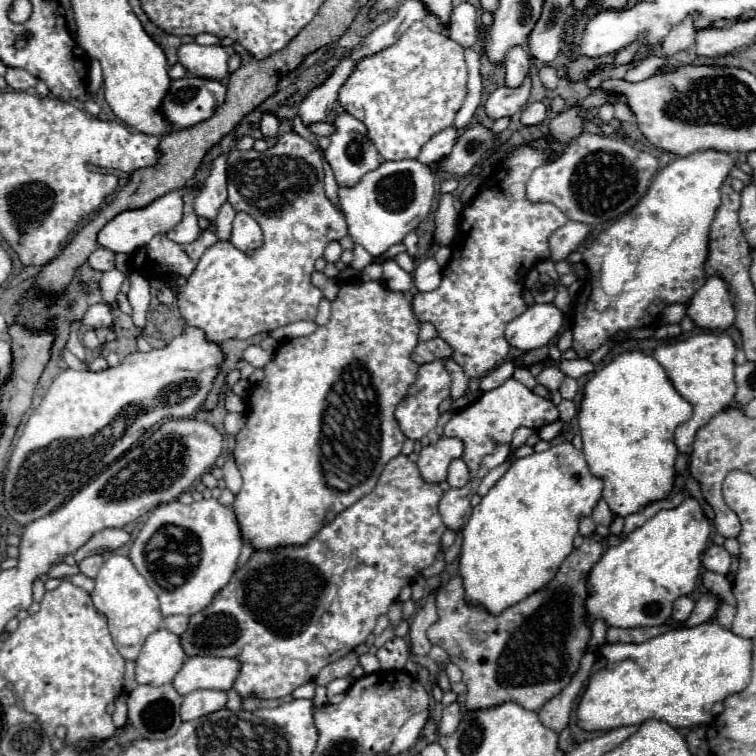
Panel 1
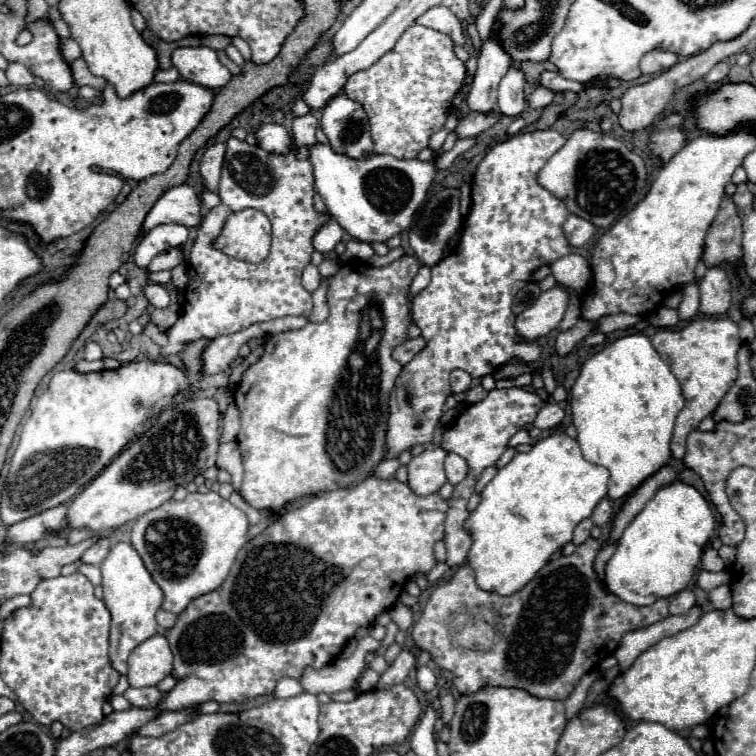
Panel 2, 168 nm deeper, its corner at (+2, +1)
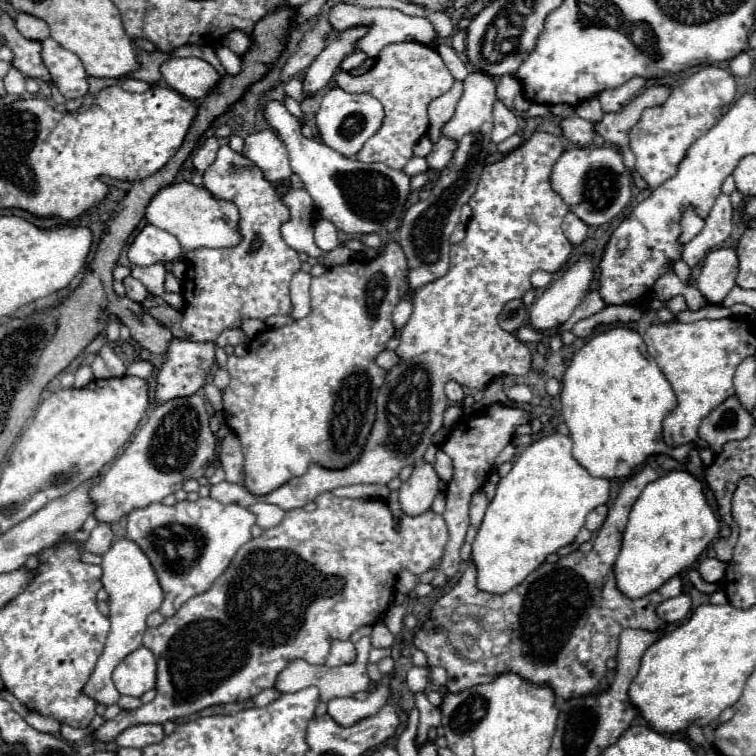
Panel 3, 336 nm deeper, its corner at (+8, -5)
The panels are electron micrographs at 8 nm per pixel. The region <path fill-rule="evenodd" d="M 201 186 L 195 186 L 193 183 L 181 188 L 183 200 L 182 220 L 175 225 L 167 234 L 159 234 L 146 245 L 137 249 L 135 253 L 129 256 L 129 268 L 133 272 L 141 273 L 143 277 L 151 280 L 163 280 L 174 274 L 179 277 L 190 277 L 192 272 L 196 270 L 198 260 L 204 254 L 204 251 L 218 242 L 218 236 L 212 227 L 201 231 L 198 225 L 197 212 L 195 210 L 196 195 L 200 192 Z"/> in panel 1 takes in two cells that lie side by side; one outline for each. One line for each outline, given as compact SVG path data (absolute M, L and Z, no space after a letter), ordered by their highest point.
M193 183L181 188L183 200L182 220L175 225L171 231L168 231L167 236L171 241L181 244L188 244L196 241L201 235L201 228L198 225L197 212L195 210L196 195L200 192L201 186L195 186Z
M212 227L201 231L198 239L188 244L171 241L167 234L159 234L129 256L129 268L133 272L141 273L143 277L150 281L167 279L174 273L181 278L187 278L196 270L198 260L204 254L204 251L218 241L218 236L216 236L216 232Z

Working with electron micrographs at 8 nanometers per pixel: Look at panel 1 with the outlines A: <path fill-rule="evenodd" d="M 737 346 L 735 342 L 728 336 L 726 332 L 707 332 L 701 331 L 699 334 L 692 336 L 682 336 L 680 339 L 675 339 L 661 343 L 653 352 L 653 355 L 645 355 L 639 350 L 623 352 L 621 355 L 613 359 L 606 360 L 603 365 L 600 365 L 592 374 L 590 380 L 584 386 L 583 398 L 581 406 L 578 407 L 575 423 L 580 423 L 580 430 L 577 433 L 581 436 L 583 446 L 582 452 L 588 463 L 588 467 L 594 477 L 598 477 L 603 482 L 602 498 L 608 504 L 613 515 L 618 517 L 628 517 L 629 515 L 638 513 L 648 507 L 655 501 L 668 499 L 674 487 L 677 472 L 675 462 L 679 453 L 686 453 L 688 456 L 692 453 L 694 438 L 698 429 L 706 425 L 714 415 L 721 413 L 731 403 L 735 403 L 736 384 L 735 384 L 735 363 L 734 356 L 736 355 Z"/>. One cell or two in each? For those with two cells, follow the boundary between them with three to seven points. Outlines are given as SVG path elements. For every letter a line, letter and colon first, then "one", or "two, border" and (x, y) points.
A: two, border (653, 355), (673, 388), (691, 406), (691, 417), (674, 430), (675, 446), (679, 452)

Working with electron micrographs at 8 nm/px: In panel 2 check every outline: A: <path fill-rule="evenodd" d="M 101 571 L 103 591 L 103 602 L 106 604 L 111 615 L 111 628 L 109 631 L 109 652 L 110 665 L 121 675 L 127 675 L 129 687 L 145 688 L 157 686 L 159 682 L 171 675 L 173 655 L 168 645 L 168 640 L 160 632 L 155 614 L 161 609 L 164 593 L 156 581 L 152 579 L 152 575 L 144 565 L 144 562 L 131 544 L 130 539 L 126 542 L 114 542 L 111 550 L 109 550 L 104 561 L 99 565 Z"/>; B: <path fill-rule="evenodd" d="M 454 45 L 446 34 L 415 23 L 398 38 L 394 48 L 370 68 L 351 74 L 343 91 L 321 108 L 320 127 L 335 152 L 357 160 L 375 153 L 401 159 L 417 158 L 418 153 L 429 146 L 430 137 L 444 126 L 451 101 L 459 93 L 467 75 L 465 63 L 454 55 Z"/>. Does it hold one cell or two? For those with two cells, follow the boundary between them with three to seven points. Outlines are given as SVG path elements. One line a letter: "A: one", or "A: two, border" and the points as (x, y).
A: two, border (159, 632), (144, 639), (127, 656), (127, 674)
B: two, border (342, 92), (362, 105), (367, 115), (372, 148), (375, 152)

